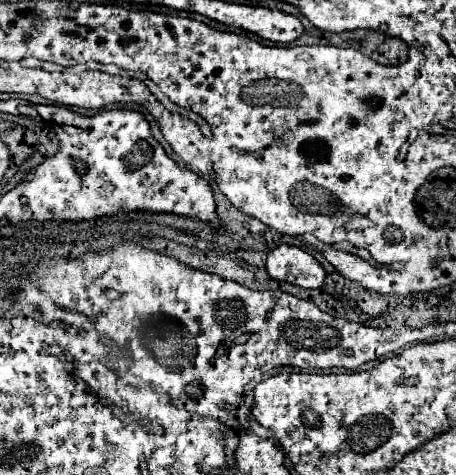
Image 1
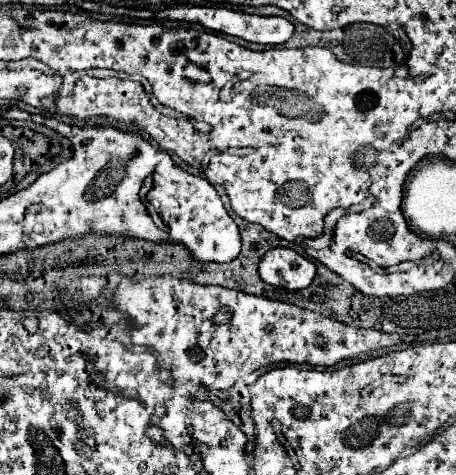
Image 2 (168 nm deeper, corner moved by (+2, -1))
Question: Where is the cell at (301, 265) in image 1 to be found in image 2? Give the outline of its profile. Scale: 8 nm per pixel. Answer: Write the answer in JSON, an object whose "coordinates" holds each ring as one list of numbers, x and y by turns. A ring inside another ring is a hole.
{"coordinates":[[271,248,259,262,259,276,271,286,301,290,315,278,315,264,291,248]]}

